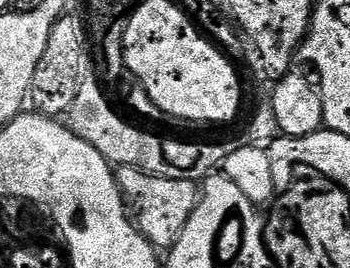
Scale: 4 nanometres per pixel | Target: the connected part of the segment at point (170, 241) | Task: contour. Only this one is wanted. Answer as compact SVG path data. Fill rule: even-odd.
M135 167L117 168L116 178L126 210L130 212L139 233L159 252L169 252L170 248L176 245L180 233L184 233L184 225L188 225L188 217L192 217L196 209L200 194L199 184L149 175L147 171Z

